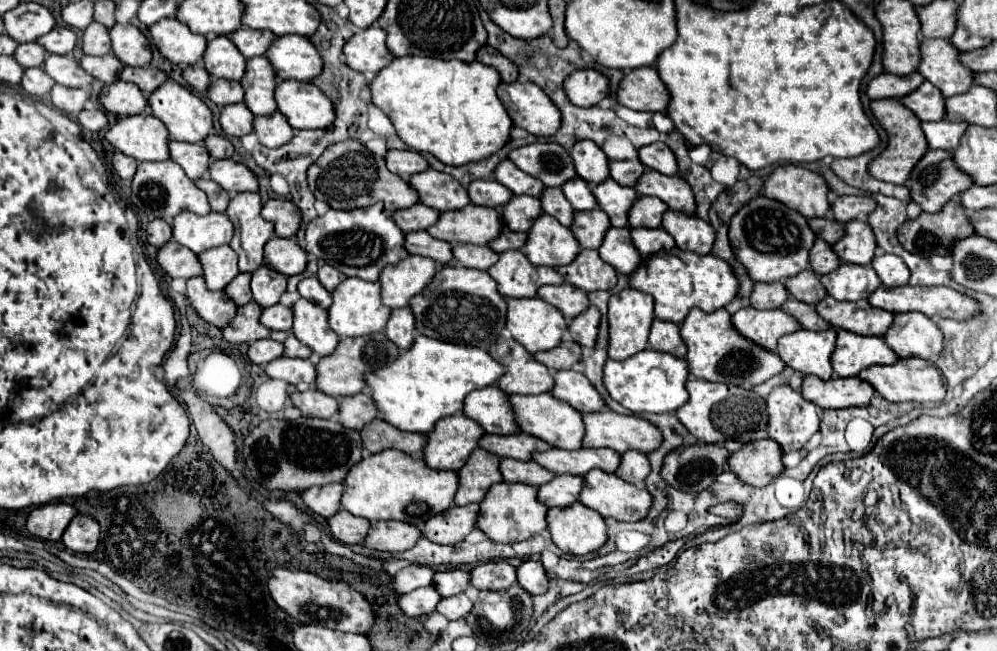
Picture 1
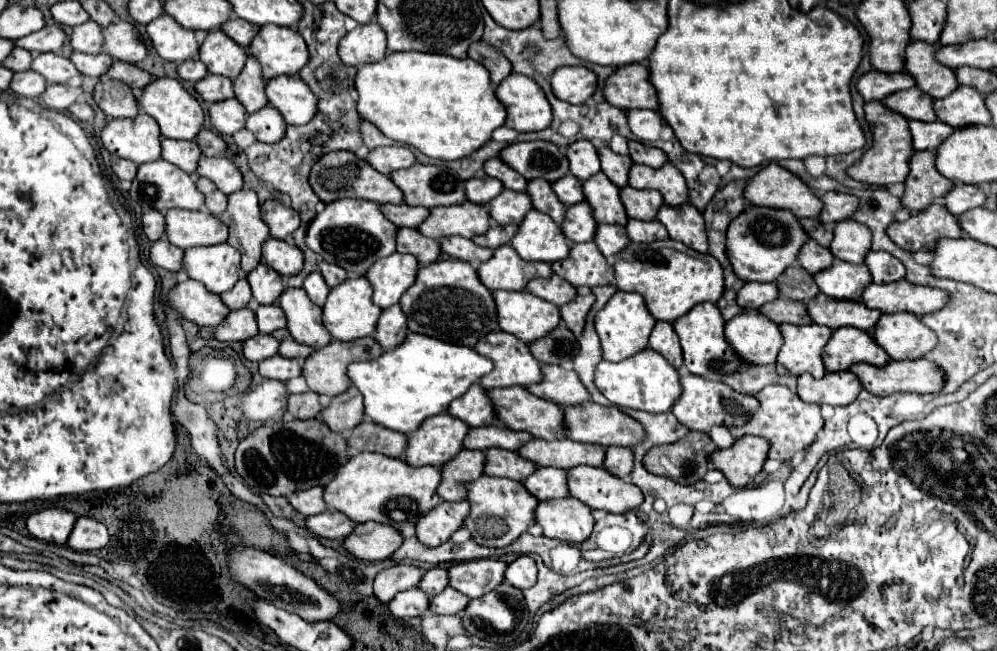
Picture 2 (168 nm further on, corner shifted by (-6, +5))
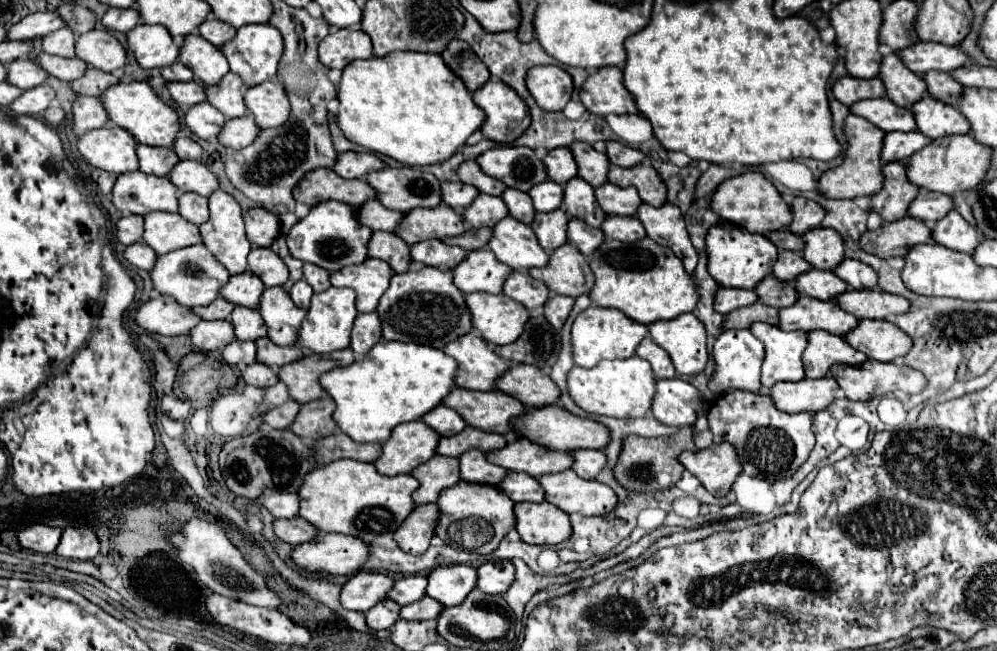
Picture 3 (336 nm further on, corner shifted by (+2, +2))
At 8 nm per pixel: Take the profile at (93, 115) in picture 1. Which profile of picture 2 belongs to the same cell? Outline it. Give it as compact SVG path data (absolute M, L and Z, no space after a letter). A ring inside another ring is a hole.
M85 102L83 104L73 104L73 108L69 108L69 114L77 120L93 120L93 116L95 116L93 108Z

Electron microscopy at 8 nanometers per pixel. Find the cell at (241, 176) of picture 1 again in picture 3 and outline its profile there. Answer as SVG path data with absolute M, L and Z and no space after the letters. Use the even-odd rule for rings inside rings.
M179 161L171 171L169 179L173 181L173 185L179 187L181 193L195 191L199 195L209 197L213 191L219 189L217 175L211 173L201 161Z

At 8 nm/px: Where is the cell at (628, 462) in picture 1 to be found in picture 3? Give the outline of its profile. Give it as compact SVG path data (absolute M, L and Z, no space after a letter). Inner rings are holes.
M579 449L573 453L573 471L583 479L595 479L605 467L605 453L599 449Z

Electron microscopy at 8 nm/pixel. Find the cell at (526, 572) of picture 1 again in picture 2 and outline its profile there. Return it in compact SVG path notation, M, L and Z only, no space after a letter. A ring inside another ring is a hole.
M519 556L505 568L505 582L519 590L531 588L535 580L537 580L537 566L529 556Z

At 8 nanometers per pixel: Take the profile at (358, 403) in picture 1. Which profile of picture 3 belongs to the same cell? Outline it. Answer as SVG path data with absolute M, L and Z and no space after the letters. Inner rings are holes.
M323 397L301 405L301 411L291 425L291 431L309 441L323 439L325 435L337 431L337 425L333 423L333 399Z

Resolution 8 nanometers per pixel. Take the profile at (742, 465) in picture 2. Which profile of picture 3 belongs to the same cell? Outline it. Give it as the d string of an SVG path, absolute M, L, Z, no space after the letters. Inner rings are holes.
M731 443L711 445L697 453L685 451L679 455L679 461L715 497L725 497L741 473L741 463Z

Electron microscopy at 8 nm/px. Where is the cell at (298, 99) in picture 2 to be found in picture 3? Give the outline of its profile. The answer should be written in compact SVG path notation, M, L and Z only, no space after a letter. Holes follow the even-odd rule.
M265 81L247 89L245 105L261 129L279 127L289 119L289 97L279 81Z

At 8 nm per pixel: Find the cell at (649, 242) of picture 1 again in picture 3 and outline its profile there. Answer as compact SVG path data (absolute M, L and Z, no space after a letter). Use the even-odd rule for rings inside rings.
M607 215L605 223L601 225L603 233L607 239L617 239L617 241L637 241L645 239L645 227L637 217L619 217L619 215Z

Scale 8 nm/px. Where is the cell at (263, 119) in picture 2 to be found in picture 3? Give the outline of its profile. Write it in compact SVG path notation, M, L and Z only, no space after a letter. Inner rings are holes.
M243 115L237 119L229 119L221 133L219 133L219 141L225 147L231 149L241 149L247 147L249 143L253 143L253 139L257 139L257 135L261 133L261 129L257 127L257 123L253 123L253 115Z

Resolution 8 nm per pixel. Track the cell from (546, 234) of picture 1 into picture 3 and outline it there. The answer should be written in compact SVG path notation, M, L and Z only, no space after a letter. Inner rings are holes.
M505 217L493 227L493 237L487 245L501 263L511 269L543 267L549 261L549 253L537 243L533 229L517 219Z

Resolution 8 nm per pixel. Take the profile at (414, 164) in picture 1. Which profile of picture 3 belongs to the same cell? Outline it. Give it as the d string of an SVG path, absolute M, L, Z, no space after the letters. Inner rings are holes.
M363 151L363 153L339 153L337 163L333 165L333 171L337 175L341 175L343 179L365 179L365 175L369 175L371 171L379 171L383 169L387 163L383 163L377 155Z

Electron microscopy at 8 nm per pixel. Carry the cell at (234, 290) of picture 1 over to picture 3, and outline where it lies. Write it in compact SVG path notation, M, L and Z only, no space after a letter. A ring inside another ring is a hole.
M217 297L213 303L209 303L207 307L195 307L193 311L201 317L201 319L205 319L205 321L215 321L215 319L225 319L225 321L229 321L229 315L231 315L231 311L233 311L233 303L229 303L227 299L221 299L221 297Z

